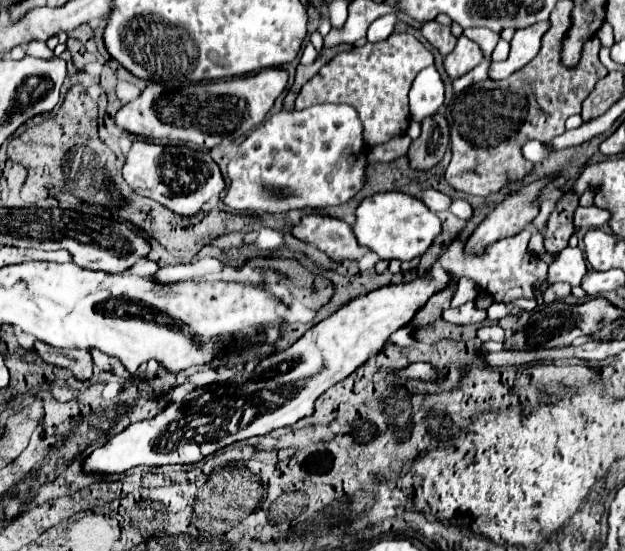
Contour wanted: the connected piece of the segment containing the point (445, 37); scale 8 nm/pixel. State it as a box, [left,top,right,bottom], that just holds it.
[420,21,456,55]

